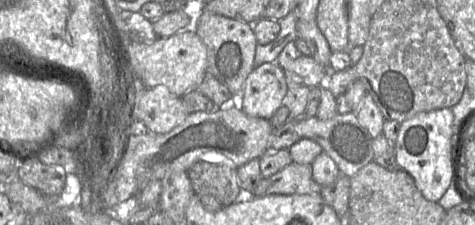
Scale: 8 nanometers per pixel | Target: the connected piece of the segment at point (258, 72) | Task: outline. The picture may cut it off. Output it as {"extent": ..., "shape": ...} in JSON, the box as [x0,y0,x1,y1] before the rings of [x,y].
{"extent":[237,60,287,119],"shape":[[[277,60],[266,62],[255,66],[247,76],[237,103],[249,116],[270,119],[283,105],[287,90],[285,74]]]}

